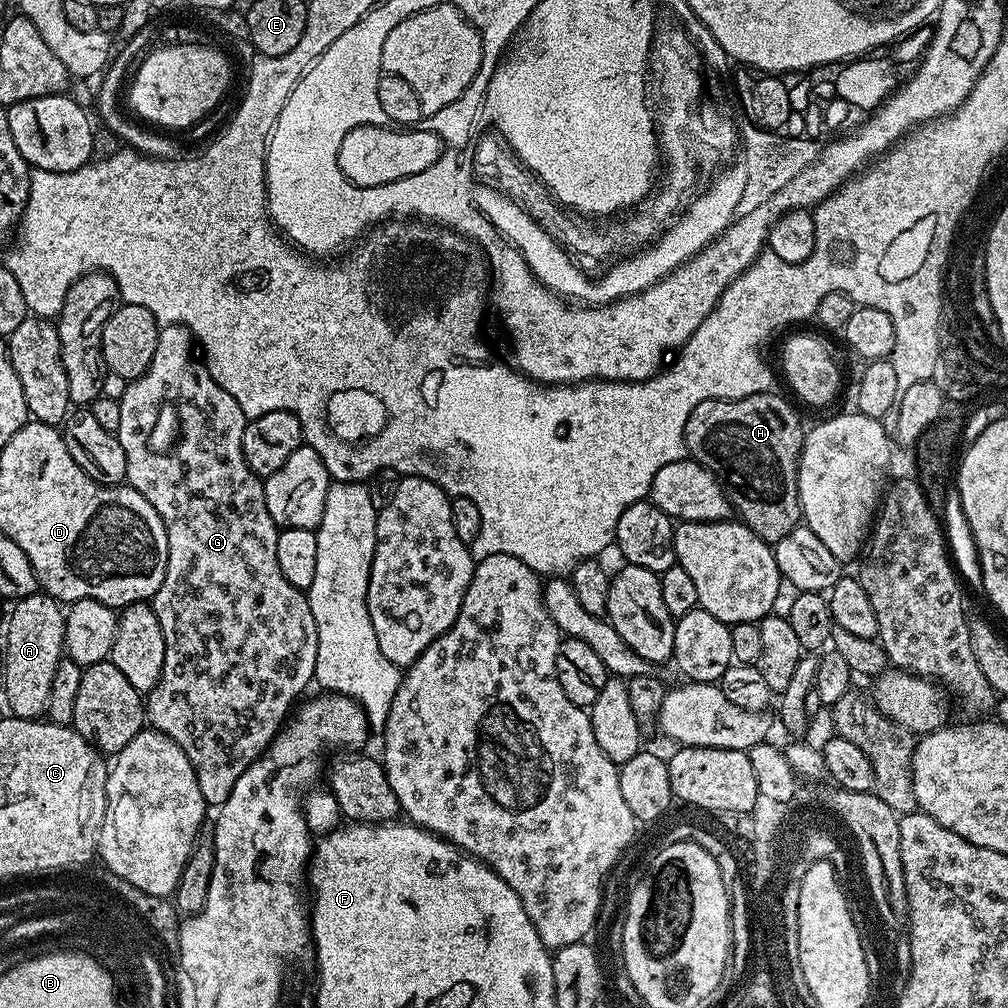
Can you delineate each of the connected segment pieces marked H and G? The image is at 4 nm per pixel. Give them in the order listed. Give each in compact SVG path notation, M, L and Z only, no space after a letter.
M769 390L759 392L758 394L750 394L746 398L738 398L737 400L707 400L706 402L698 402L698 406L694 406L690 418L686 418L686 426L684 427L684 446L687 455L691 459L698 461L702 467L709 468L716 475L716 479L723 484L724 491L728 493L728 501L731 502L735 515L743 523L747 524L750 530L754 530L754 534L758 534L763 540L768 541L773 546L782 538L786 538L786 534L793 532L802 520L799 500L799 460L806 433L803 427L800 429L799 414L782 397L775 396L774 393L775 391Z
M181 324L163 325L158 334L158 346L154 346L154 358L146 374L137 380L129 380L119 401L122 422L115 433L122 450L126 450L127 487L138 490L138 494L142 494L142 498L146 498L146 502L158 510L168 539L166 578L162 578L162 586L158 586L150 601L158 618L158 626L162 626L166 658L162 662L162 674L154 690L146 696L146 720L153 729L168 735L181 747L197 775L198 786L201 787L206 804L219 806L226 802L226 798L230 798L234 782L238 782L246 769L268 749L285 723L290 709L297 703L296 695L308 683L313 683L318 658L318 630L314 626L314 614L310 614L307 595L301 589L290 586L278 566L278 529L274 518L270 518L270 510L266 510L264 480L252 473L242 454L242 434L249 417L245 416L242 406L238 406L238 402L234 402L234 398L230 398L230 394L226 394L218 382L214 382L207 364L198 355L198 345L192 339L192 331Z

